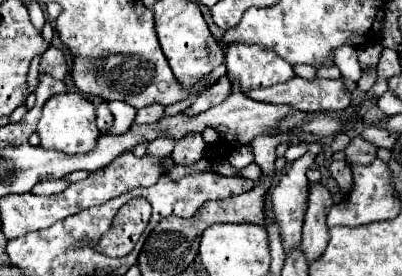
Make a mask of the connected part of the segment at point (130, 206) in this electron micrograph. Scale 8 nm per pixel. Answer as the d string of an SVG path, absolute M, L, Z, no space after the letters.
M131 199L121 207L121 213L115 215L111 229L99 241L97 251L109 257L125 257L133 251L141 233L145 231L151 217L151 207L147 199Z

